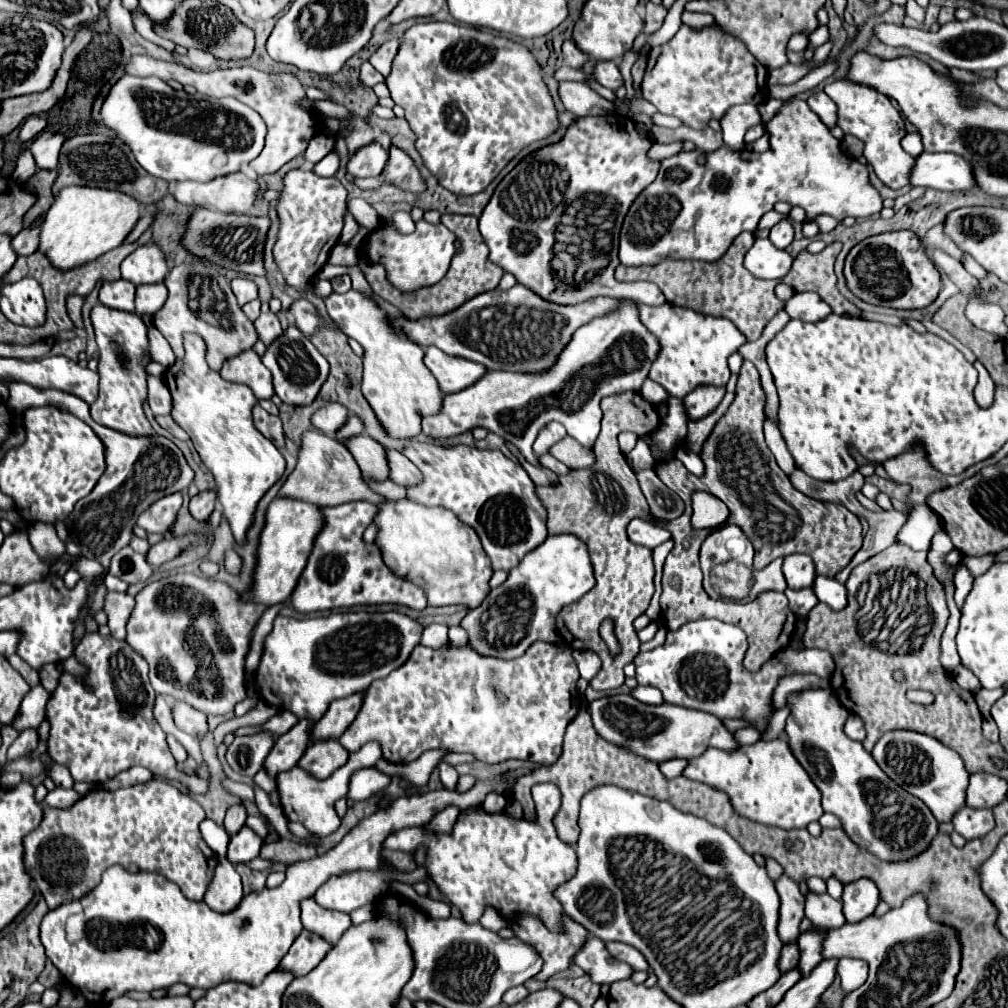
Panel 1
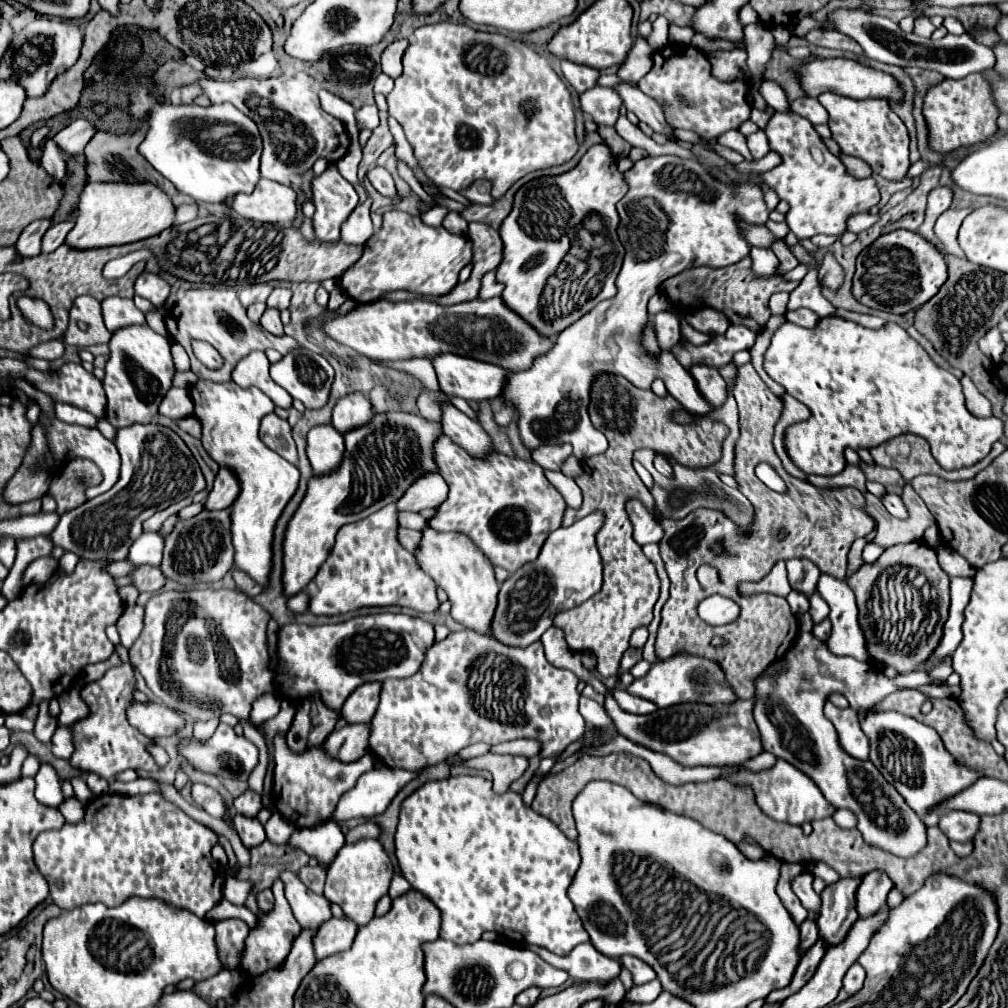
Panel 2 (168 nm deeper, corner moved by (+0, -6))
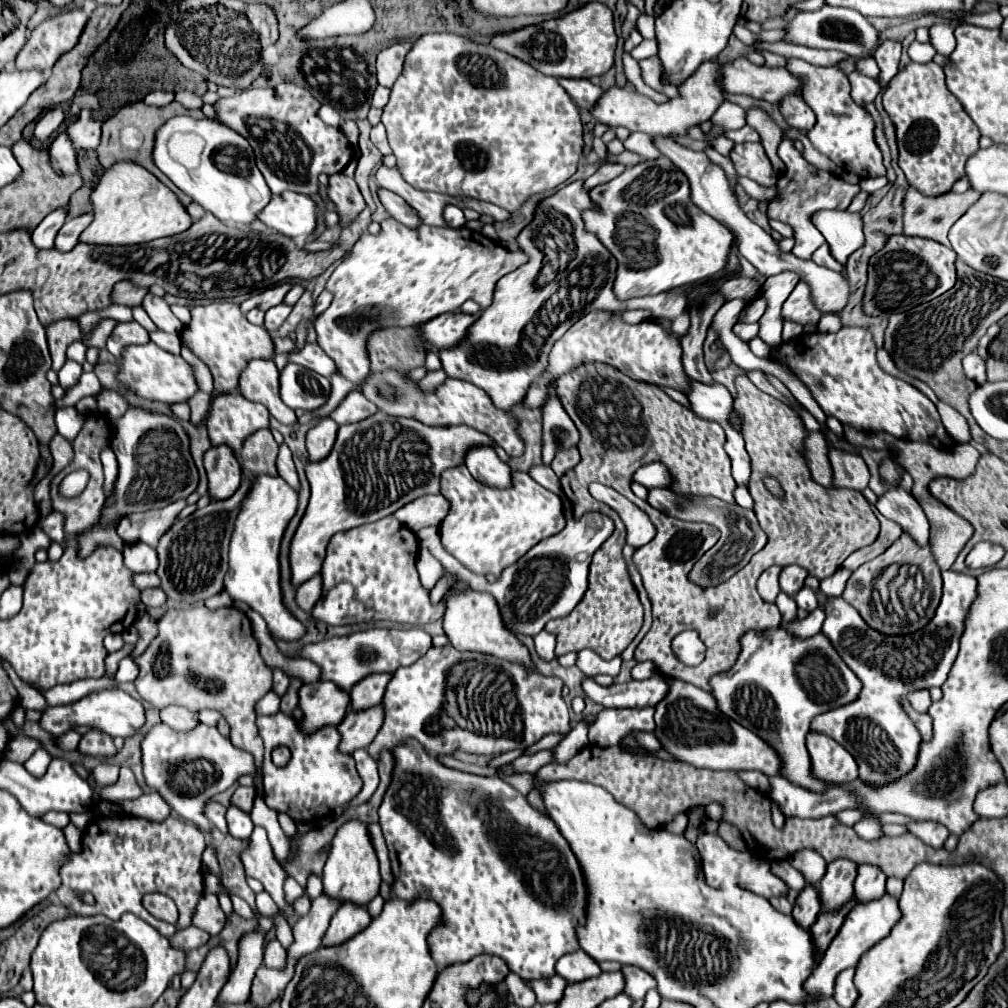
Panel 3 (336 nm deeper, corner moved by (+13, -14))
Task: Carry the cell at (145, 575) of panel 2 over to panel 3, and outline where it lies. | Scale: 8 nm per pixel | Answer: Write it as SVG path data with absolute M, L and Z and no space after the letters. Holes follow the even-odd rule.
M150 587L150 589L140 591L140 599L142 599L142 603L146 607L160 607L160 605L164 605L166 595L164 595L164 591L160 587Z

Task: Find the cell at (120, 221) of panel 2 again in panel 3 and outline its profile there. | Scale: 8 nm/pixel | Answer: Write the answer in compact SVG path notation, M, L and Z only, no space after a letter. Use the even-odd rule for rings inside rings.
M114 163L110 169L104 171L100 177L98 185L90 193L90 203L92 203L92 215L94 221L82 231L80 243L90 243L90 245L138 245L138 243L148 243L158 237L170 237L176 233L182 233L190 227L190 217L186 209L178 203L176 195L164 187L154 175L150 175L144 167L138 167L136 163Z

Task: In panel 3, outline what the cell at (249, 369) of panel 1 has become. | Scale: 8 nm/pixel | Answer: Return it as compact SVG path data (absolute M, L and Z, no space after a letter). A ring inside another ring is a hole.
M254 359L250 361L238 377L240 393L248 401L262 403L272 417L276 417L282 425L294 425L296 415L290 407L286 407L278 395L278 369L272 361Z

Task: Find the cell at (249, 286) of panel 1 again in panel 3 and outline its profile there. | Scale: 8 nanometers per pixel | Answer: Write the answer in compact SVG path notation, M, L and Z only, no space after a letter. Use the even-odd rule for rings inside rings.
M274 285L274 287L270 287L270 289L266 289L266 291L262 291L262 293L258 293L258 295L252 295L250 299L246 299L242 305L240 305L240 311L242 313L246 313L246 311L250 311L250 309L262 309L262 311L266 311L266 309L270 309L270 307L274 307L274 305L278 305L280 301L282 301L282 297L284 297L284 293L290 289L290 285Z

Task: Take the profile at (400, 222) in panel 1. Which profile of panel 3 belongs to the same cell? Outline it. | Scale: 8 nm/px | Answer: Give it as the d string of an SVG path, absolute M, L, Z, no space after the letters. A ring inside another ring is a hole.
M448 205L446 209L444 209L444 221L450 225L450 227L462 227L464 225L464 215L462 215L462 209L458 209L458 207L454 207L454 205Z

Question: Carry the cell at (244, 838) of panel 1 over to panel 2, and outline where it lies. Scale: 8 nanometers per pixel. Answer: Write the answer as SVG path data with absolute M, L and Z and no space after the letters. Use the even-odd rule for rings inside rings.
M235 813L233 815L233 827L239 833L239 837L243 839L247 849L265 841L265 829L257 817L245 817L245 815Z

